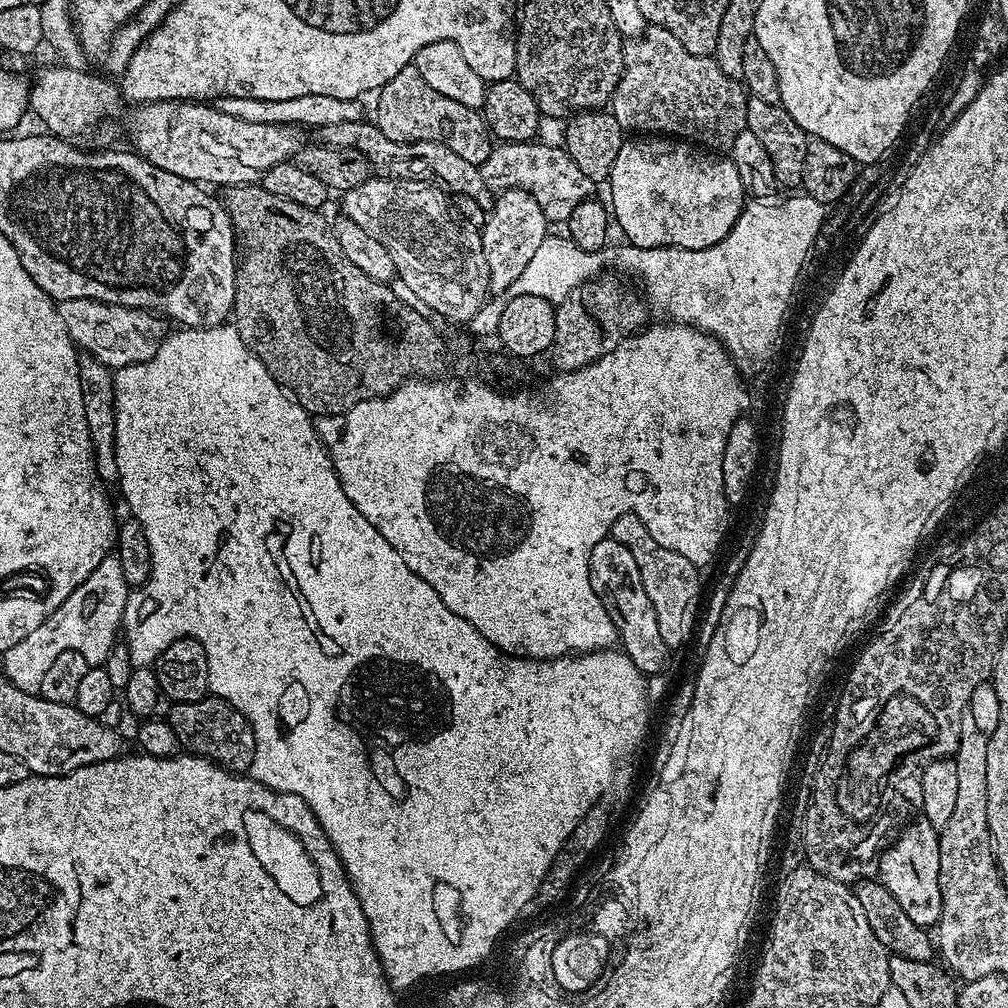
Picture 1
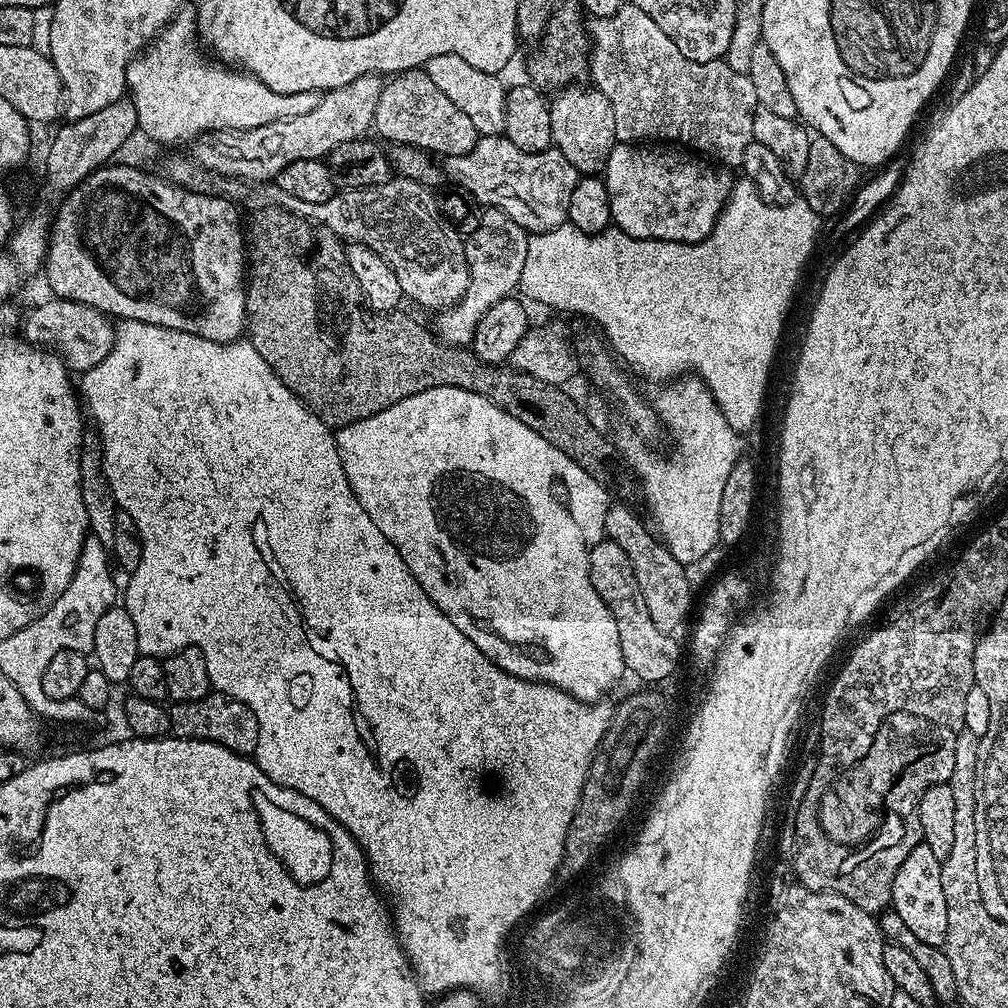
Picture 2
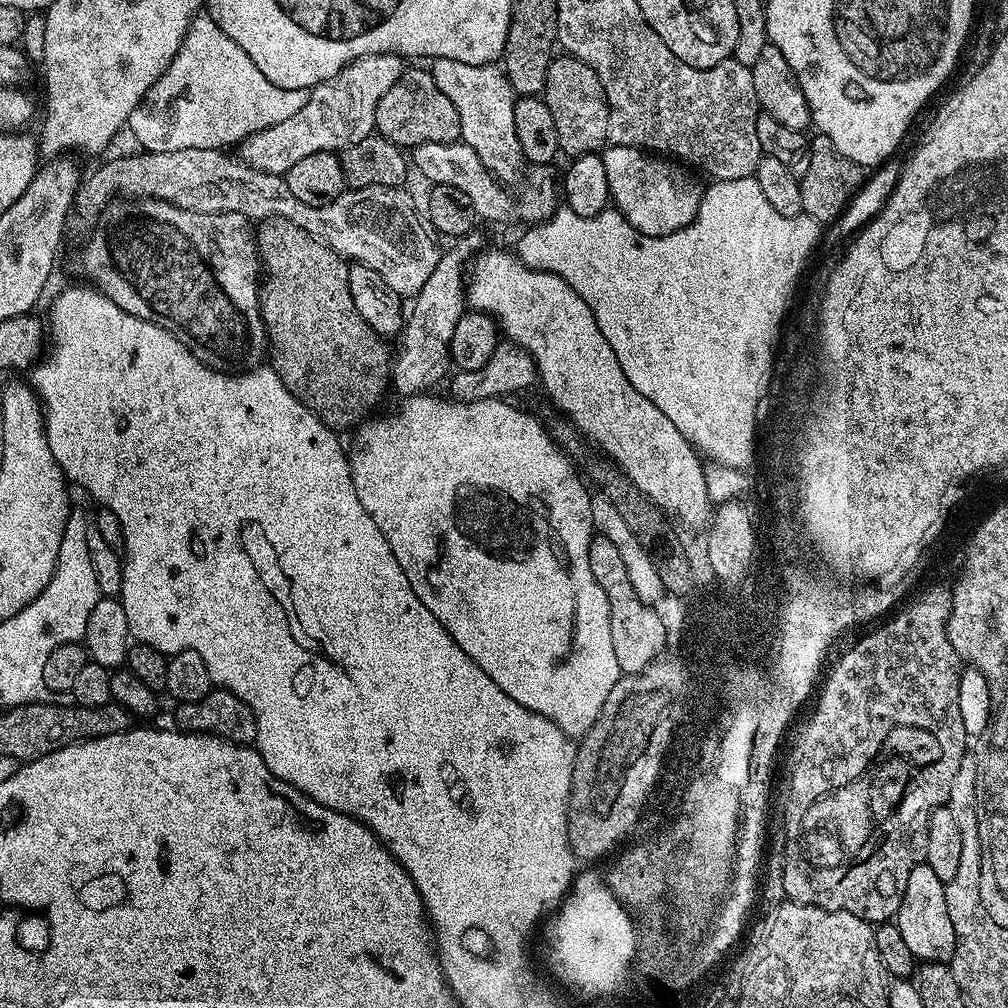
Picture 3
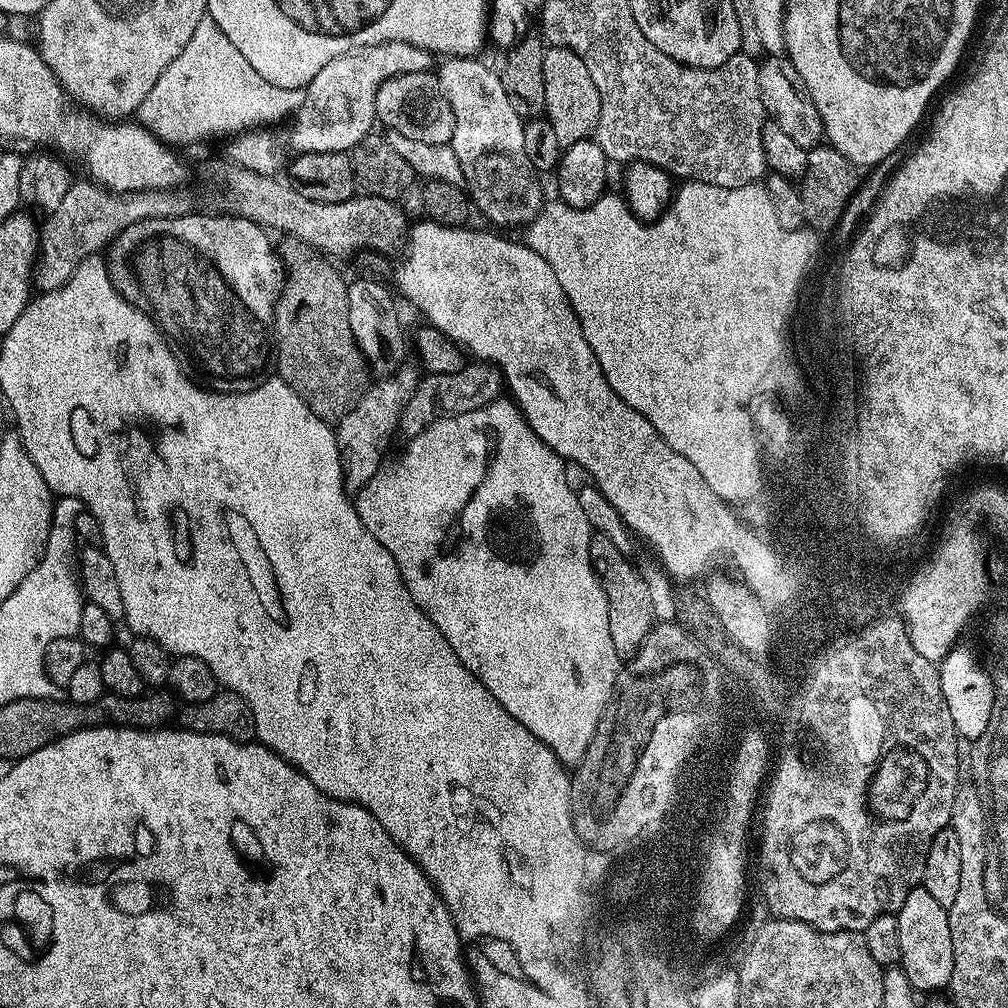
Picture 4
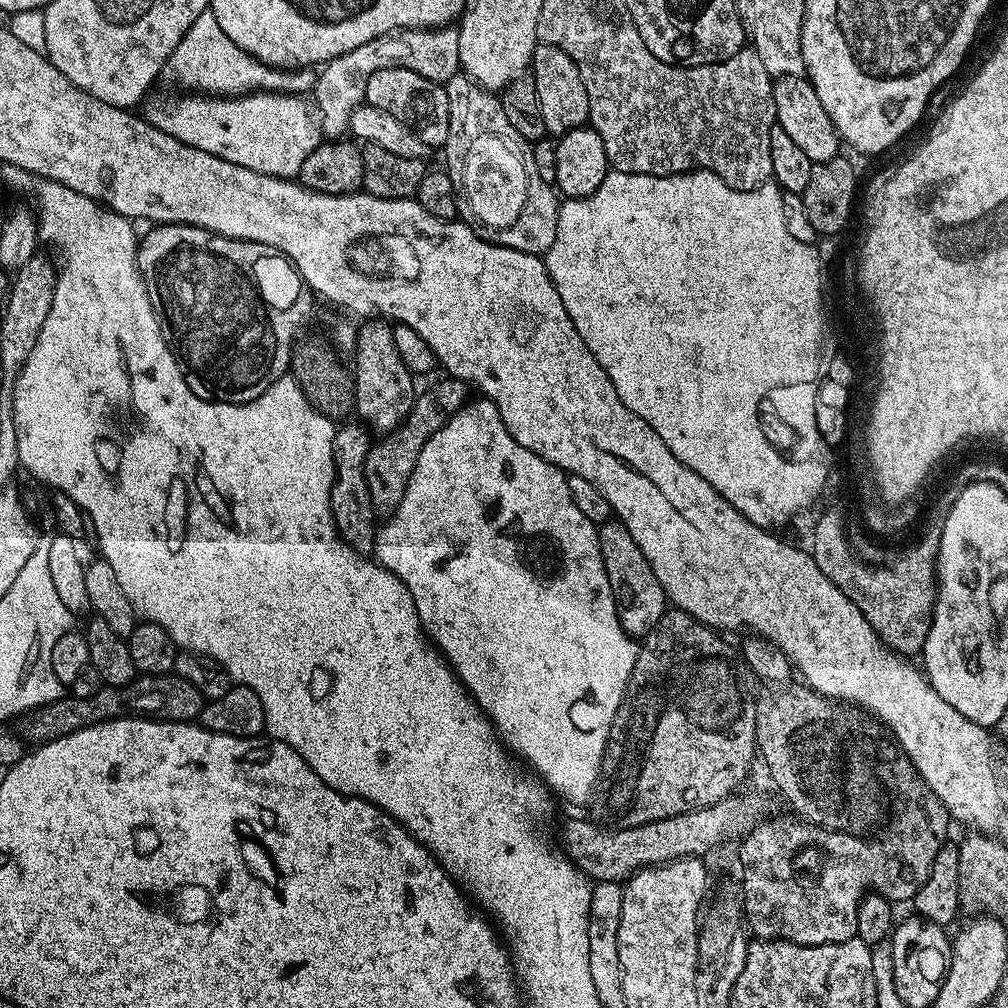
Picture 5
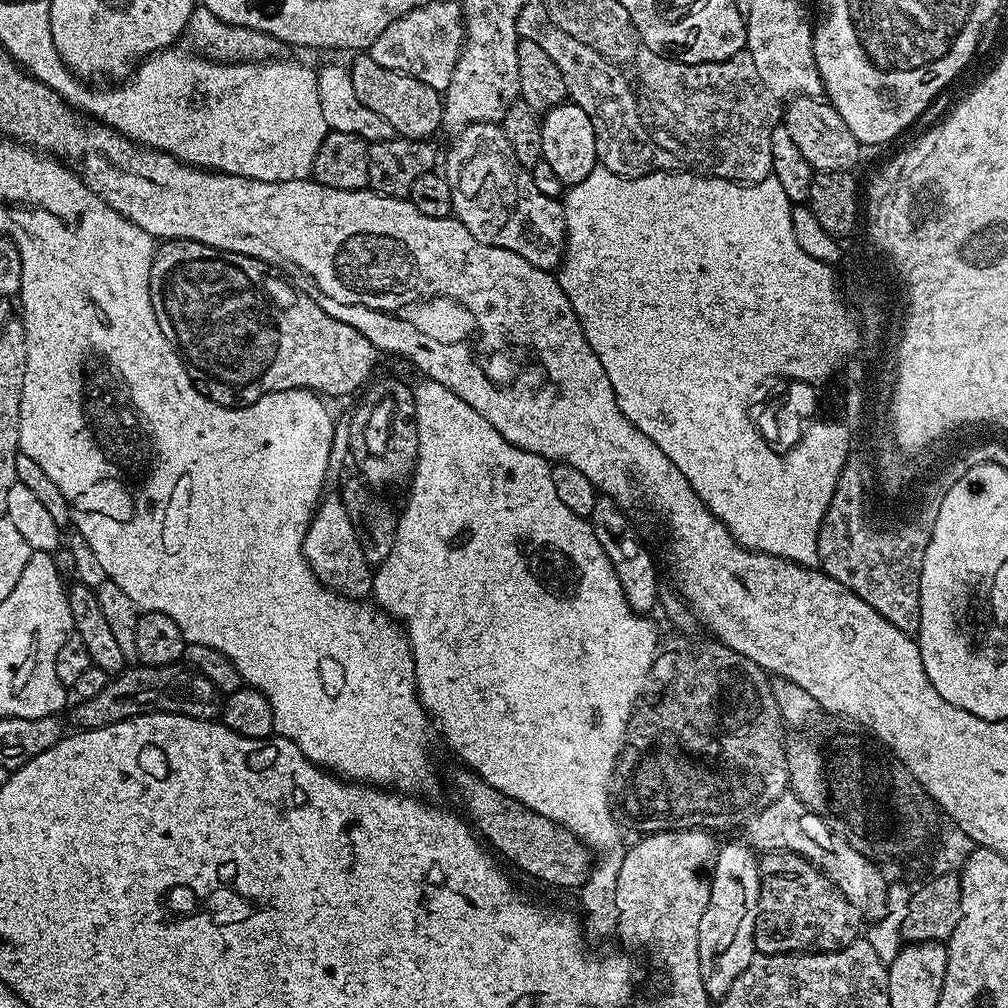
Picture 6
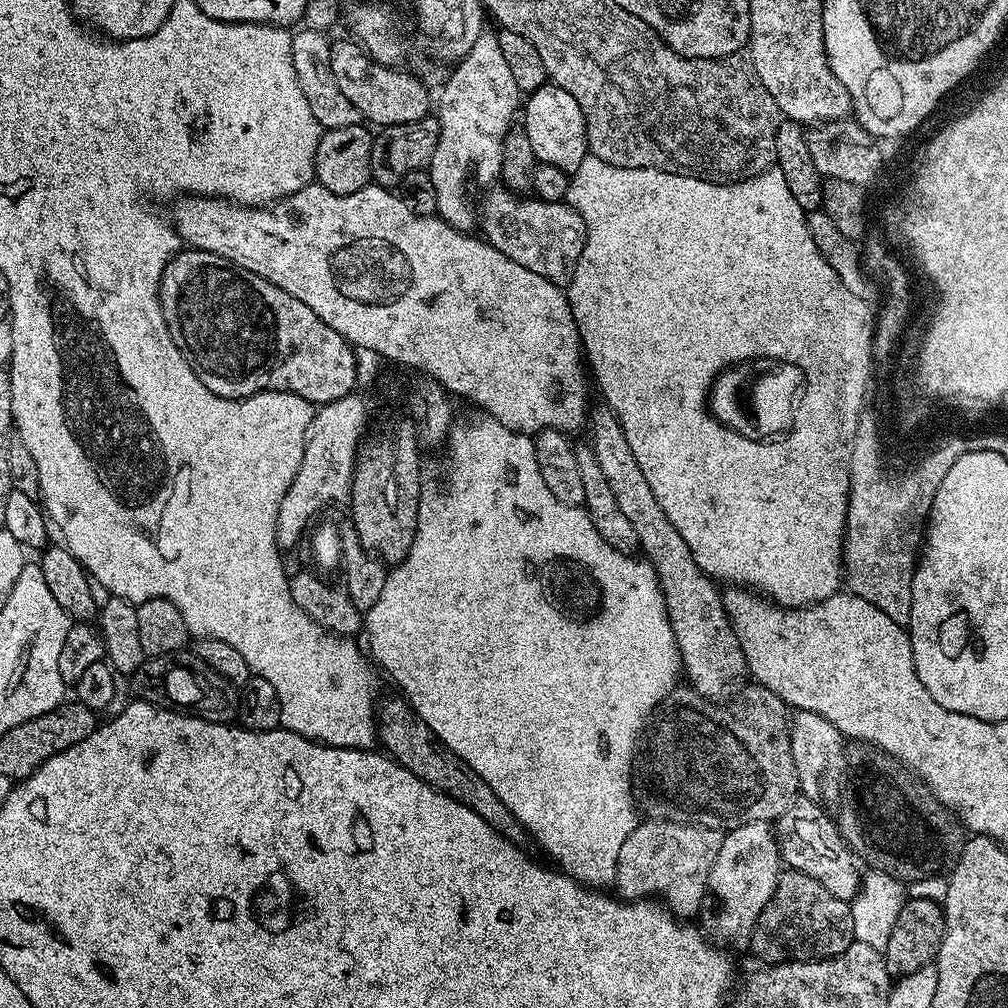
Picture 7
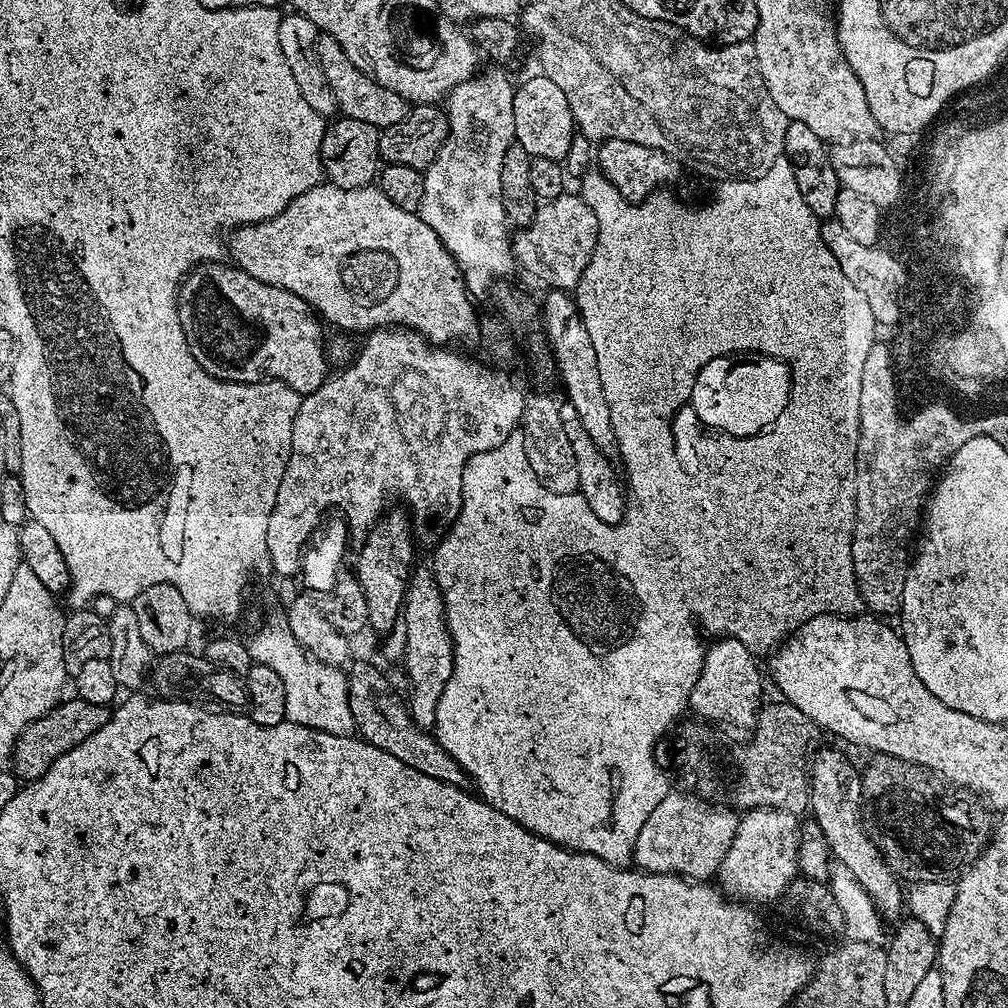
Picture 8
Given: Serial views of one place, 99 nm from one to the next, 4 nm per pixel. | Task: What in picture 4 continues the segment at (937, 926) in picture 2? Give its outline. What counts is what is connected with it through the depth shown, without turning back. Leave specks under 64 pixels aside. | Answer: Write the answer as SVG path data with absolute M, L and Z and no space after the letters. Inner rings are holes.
M917 886L910 890L910 894L906 898L906 902L899 910L897 915L897 935L899 936L898 949L900 948L900 956L902 967L912 987L917 993L932 992L934 994L938 988L944 983L953 979L956 963L954 962L954 942L952 941L952 931L950 930L950 922L948 921L948 908L938 902L938 898L934 898L934 894L930 894L923 886Z

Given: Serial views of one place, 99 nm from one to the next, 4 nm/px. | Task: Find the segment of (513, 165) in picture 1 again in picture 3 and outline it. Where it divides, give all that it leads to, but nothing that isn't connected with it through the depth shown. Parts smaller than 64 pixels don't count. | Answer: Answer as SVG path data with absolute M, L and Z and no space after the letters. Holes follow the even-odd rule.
M463 142L417 144L415 148L411 149L410 160L415 171L417 168L428 179L429 185L445 184L462 190L462 194L466 194L466 198L470 198L470 202L474 202L474 210L481 221L500 220L503 216L512 220L517 216L518 219L525 220L523 222L525 225L531 226L539 224L542 220L547 220L558 207L557 189L555 192L548 184L542 185L541 188L526 189L517 200L507 200L500 193L501 185L497 183L492 173L486 170L486 166L482 166L478 154L474 154L472 147Z

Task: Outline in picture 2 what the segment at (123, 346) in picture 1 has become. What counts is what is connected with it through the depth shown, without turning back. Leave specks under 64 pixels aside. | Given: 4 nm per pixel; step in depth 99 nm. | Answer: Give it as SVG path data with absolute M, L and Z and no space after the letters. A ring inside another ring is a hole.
M47 299L37 308L30 309L25 320L23 317L23 339L29 344L55 350L73 373L89 372L91 368L102 362L102 358L106 358L106 354L110 354L114 346L116 330L113 321L104 313L73 300Z

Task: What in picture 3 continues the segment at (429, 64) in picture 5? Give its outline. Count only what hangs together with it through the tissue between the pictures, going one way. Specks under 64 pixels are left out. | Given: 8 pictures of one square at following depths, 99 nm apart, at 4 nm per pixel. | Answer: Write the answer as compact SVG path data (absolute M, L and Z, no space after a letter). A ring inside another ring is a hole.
M395 52L370 54L350 62L334 78L311 89L306 106L302 106L298 114L278 122L278 126L258 130L241 140L238 145L239 159L259 172L283 176L301 158L319 152L343 150L373 135L378 102L405 70L405 61Z

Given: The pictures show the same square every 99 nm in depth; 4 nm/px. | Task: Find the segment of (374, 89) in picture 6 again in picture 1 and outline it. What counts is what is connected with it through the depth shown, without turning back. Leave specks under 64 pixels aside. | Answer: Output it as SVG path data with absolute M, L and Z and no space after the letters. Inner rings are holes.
M415 63L398 70L398 74L394 74L394 78L379 89L376 98L374 123L380 127L382 134L386 134L386 138L394 138L394 142L437 140L450 146L454 154L466 158L466 162L477 166L484 164L492 152L494 140L483 115L475 108L462 106L462 102L454 102L454 98L446 98L446 94L438 94L438 90L433 90L426 78L418 74Z

